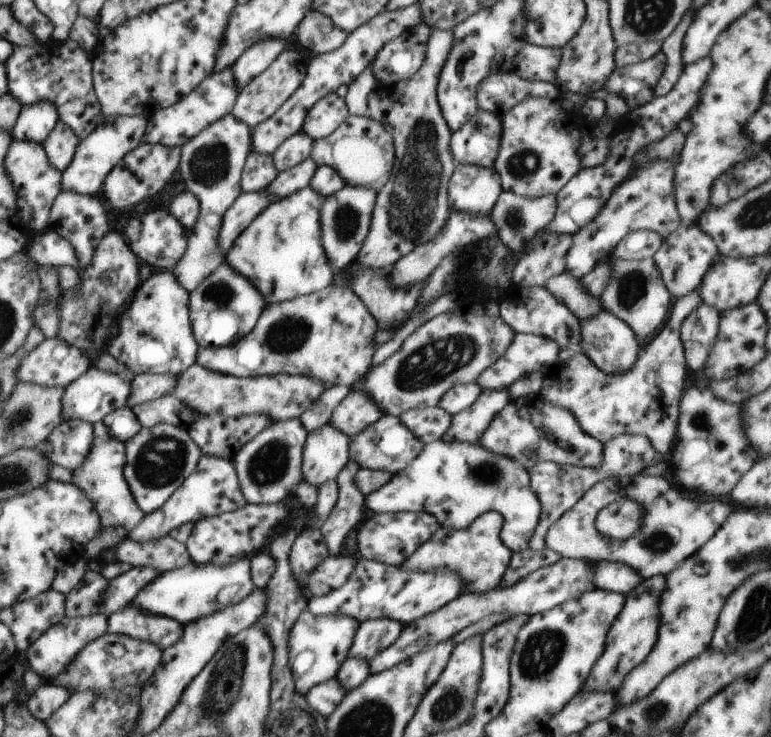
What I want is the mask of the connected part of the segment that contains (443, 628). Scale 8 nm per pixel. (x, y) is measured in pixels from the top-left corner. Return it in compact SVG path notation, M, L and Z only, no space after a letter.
M560 557L553 565L542 567L530 573L527 577L511 587L498 586L494 591L483 595L464 593L458 595L453 601L442 606L437 611L431 612L421 619L404 624L400 636L386 650L379 652L372 660L369 660L369 669L372 673L381 673L393 666L408 660L430 645L437 645L446 639L452 639L467 626L478 622L490 613L510 613L511 615L523 614L532 616L550 608L554 608L568 598L574 599L585 592L595 588L592 580L592 564L582 559L570 559Z

